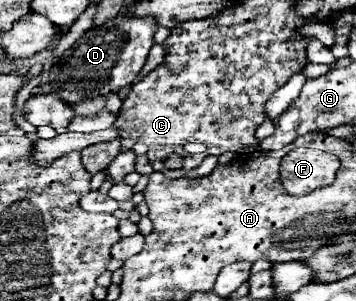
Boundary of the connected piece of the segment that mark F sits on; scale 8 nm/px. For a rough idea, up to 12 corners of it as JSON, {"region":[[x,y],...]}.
{"region":[[298,147],[280,163],[290,195],[334,181],[332,153]]}

